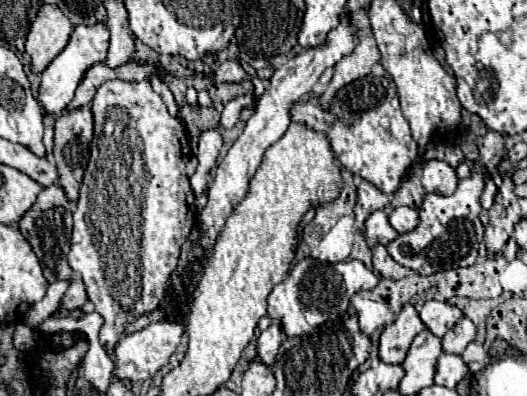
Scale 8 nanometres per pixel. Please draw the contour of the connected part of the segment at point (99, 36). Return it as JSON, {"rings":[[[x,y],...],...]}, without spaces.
{"rings":[[[98,22],[94,26],[76,26],[74,28],[68,46],[50,62],[50,66],[42,74],[40,98],[38,100],[40,100],[42,108],[46,110],[46,114],[58,114],[72,102],[74,92],[80,86],[86,70],[90,70],[90,66],[94,66],[96,62],[106,60],[108,44],[110,44],[110,30],[102,22]]]}

